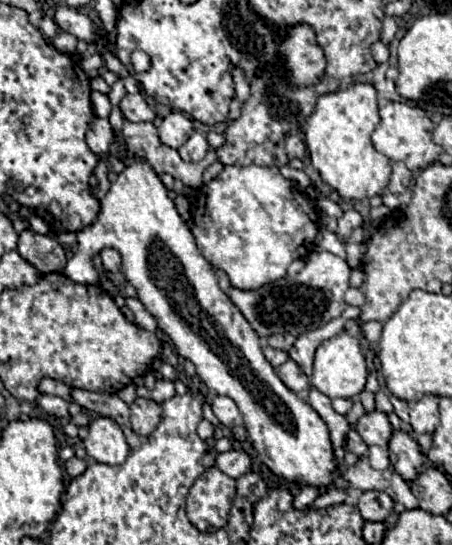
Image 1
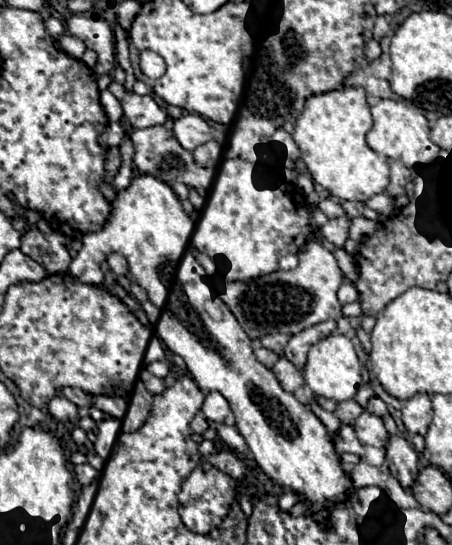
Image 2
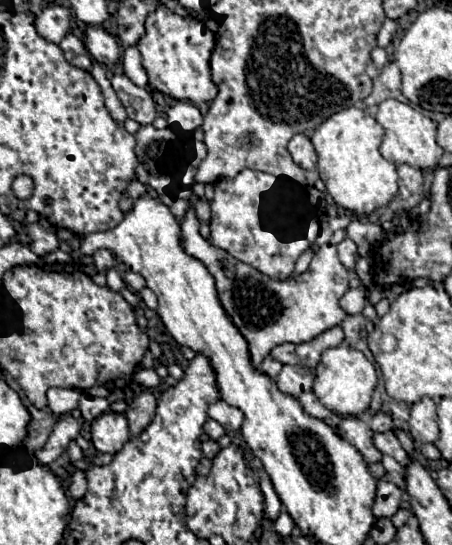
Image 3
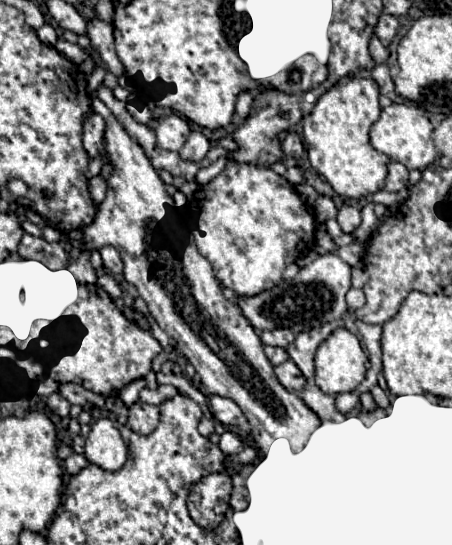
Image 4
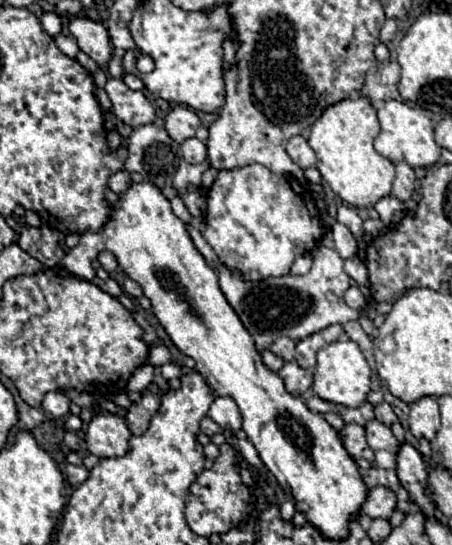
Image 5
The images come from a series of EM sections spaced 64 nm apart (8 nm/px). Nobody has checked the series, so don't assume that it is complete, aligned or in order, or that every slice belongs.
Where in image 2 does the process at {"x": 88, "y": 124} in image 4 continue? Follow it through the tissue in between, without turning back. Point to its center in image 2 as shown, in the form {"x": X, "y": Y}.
{"x": 117, "y": 134}

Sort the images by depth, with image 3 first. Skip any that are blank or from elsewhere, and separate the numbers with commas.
3, 5, 2, 1, 4

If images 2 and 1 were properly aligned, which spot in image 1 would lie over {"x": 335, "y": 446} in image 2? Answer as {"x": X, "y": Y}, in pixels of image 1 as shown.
{"x": 342, "y": 448}

